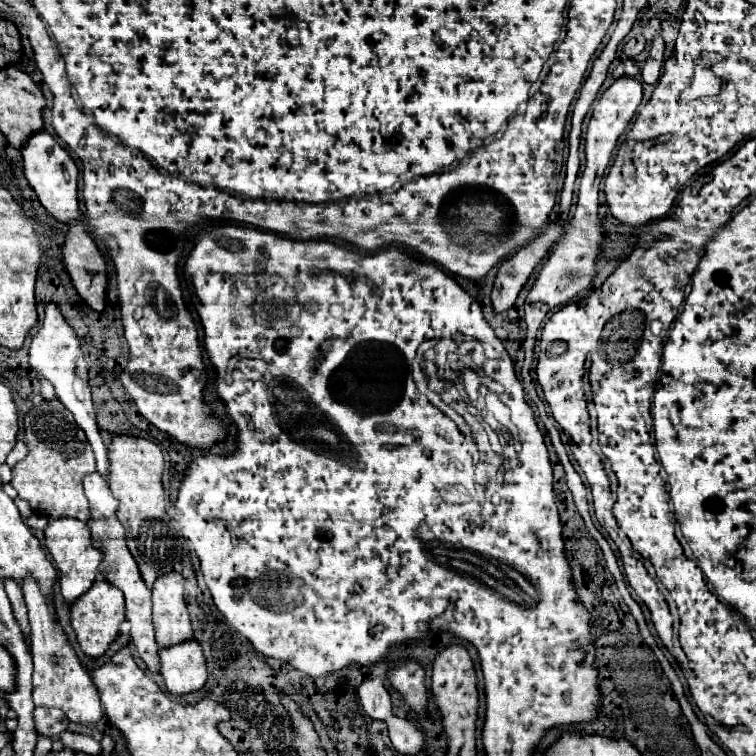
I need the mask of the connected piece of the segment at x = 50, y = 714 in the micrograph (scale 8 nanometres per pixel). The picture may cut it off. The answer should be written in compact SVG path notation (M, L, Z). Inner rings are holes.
M35 708L35 724L37 732L43 736L57 736L67 730L69 720L59 708Z

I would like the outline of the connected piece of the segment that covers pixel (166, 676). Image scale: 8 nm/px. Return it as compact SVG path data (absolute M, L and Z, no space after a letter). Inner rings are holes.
M197 640L183 642L179 646L161 648L161 674L167 690L173 696L197 692L207 682L205 656Z

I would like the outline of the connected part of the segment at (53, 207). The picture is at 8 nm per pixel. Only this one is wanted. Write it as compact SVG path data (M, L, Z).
M39 132L31 136L31 140L21 152L25 160L25 178L29 180L31 188L37 192L41 206L59 222L69 224L71 220L77 220L81 216L79 198L77 198L79 168L69 156L69 152L63 146L59 146L59 142L47 132Z

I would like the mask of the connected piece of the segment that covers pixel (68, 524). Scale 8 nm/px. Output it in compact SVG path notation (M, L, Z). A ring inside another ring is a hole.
M59 518L59 520L49 520L49 526L45 530L45 546L51 552L57 572L59 572L59 588L61 596L71 604L79 596L83 596L95 582L97 578L97 568L101 562L103 552L99 548L93 548L91 542L91 532L85 522L75 520L75 518Z

